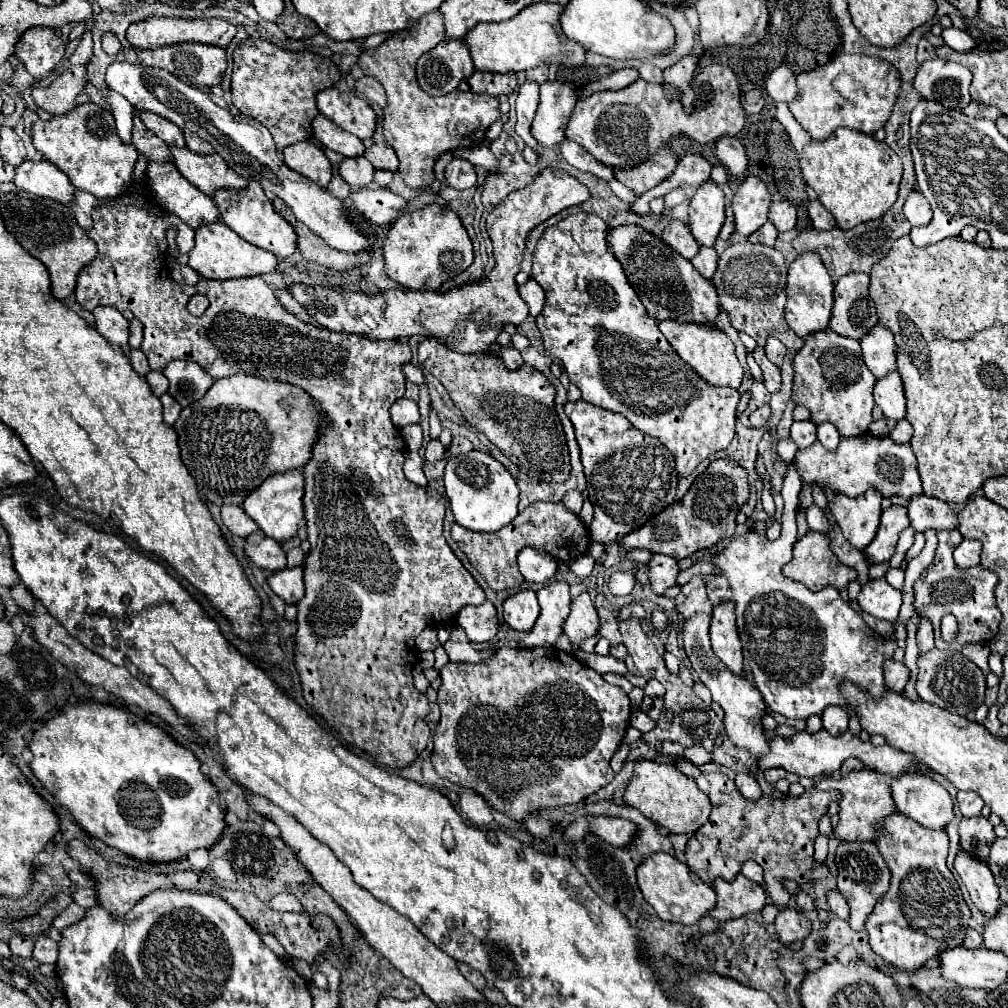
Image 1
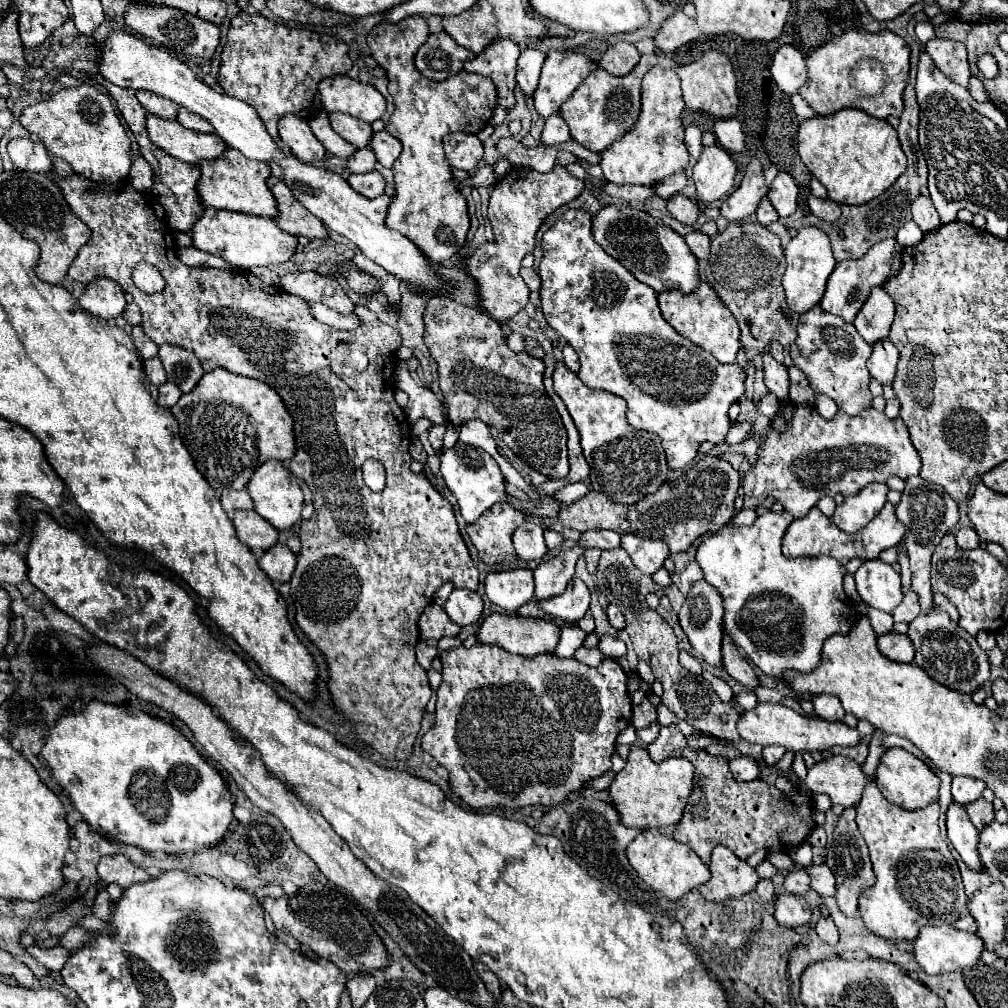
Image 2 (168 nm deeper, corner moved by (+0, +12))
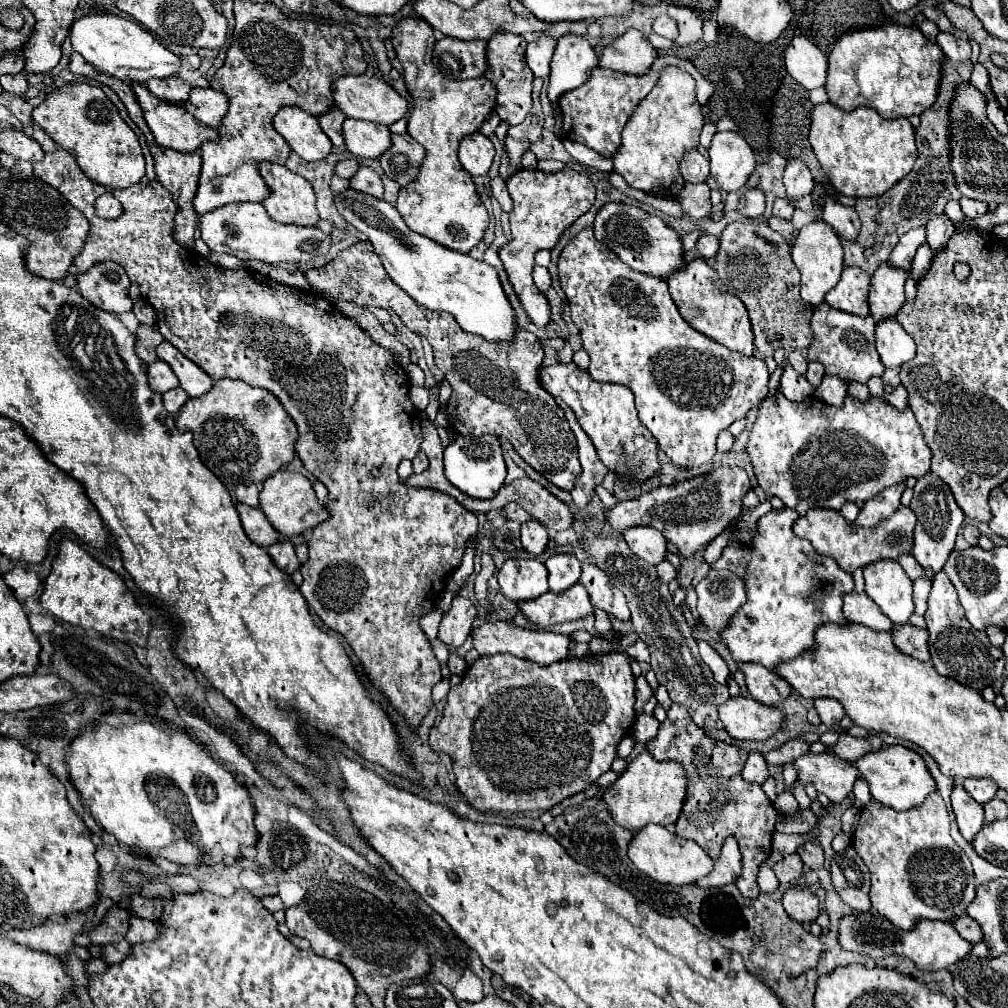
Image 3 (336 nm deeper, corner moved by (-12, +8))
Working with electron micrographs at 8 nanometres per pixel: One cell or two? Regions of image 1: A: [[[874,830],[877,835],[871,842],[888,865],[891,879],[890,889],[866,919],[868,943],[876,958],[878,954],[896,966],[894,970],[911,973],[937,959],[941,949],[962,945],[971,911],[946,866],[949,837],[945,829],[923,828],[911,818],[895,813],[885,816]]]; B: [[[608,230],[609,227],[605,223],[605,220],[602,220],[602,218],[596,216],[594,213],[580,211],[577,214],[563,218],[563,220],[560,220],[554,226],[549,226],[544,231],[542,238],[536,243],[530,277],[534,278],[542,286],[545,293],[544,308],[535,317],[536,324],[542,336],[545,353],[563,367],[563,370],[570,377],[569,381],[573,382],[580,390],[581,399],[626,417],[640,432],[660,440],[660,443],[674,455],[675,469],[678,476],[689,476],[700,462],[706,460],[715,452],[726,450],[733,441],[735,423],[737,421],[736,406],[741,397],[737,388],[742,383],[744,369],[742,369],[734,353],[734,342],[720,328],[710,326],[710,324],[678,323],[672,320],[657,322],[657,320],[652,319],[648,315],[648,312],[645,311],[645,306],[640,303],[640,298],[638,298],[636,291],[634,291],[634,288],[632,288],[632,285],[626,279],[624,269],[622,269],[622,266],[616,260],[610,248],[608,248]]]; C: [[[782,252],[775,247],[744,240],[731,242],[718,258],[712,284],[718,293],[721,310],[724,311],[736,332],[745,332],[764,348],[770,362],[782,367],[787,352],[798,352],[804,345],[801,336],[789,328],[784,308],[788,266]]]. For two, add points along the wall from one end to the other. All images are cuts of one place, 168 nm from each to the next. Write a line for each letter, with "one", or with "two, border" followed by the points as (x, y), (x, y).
A: one
B: two, border (659, 322), (657, 324), (658, 329), (669, 345), (703, 379), (710, 384), (736, 388)
C: two, border (764, 348), (765, 342), (772, 336), (787, 351)

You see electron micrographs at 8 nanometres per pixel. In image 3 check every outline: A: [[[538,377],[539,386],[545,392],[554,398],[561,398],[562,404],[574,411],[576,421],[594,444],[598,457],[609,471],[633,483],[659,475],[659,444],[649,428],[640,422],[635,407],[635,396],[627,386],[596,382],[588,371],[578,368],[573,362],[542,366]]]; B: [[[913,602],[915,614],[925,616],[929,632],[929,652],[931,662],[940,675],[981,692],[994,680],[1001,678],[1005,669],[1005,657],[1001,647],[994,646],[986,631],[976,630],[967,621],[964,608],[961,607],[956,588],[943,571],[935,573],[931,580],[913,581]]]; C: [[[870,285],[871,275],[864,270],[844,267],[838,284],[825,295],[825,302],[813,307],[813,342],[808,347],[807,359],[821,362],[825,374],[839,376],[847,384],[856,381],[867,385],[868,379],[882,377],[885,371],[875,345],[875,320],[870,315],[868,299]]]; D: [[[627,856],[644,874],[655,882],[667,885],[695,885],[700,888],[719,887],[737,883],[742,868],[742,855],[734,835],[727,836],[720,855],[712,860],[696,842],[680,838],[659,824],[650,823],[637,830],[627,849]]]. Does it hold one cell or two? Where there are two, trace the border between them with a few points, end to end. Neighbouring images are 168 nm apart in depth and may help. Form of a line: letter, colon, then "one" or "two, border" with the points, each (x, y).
A: one
B: two, border (931, 581), (927, 598), (923, 615)
C: two, border (825, 301), (833, 307), (849, 311), (855, 315), (869, 315)
D: two, border (713, 860), (709, 872), (701, 876), (695, 884)

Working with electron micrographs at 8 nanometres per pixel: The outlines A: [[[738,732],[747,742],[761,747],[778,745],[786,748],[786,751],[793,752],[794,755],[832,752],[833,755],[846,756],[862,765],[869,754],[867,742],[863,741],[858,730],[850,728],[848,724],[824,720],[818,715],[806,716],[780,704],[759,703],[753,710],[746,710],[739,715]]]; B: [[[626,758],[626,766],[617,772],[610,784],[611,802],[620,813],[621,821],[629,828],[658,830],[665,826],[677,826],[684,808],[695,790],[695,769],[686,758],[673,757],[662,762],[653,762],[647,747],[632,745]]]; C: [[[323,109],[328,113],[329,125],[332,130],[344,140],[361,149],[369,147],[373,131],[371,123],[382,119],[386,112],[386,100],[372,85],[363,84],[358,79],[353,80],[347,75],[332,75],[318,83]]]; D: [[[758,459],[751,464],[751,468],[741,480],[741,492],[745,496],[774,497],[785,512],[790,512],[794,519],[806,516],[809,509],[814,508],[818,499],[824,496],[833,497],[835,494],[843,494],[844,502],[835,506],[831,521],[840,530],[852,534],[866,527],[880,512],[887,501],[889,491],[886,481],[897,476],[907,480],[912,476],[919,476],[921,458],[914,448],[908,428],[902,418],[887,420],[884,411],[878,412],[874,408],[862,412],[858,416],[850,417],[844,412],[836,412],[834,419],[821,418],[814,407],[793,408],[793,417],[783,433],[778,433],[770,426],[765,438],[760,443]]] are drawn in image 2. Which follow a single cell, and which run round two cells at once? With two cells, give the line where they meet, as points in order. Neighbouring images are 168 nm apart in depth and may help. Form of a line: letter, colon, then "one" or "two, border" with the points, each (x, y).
A: two, border (862, 740), (855, 746), (835, 746), (830, 751)
B: one
C: two, border (328, 113), (330, 111), (348, 113), (370, 124)
D: two, border (885, 483), (872, 481), (845, 497)

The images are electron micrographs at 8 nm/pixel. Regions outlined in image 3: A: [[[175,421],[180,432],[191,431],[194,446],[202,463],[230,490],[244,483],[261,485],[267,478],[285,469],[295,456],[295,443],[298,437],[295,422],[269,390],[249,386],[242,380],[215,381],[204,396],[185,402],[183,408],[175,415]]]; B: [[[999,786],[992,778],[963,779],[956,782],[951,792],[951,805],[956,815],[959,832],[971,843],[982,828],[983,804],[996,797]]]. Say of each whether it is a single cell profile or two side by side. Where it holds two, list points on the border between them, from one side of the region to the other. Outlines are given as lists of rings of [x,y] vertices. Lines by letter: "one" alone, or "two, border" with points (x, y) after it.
A: one
B: two, border (962, 782), (962, 786), (966, 791), (982, 805)

